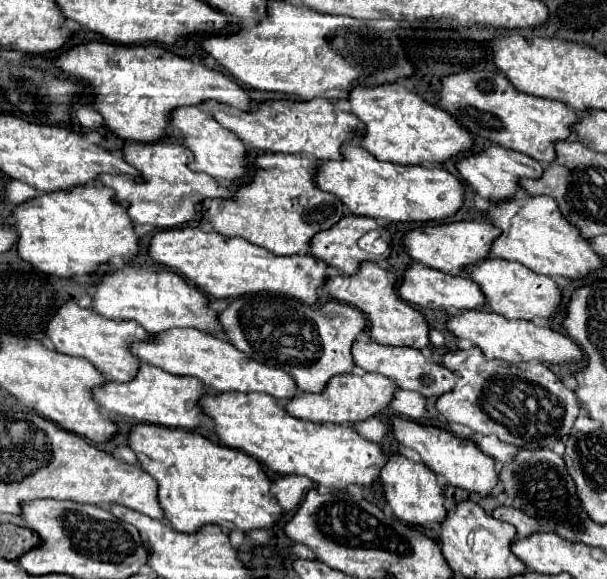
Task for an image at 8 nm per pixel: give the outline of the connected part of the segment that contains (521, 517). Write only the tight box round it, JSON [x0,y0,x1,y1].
[494,507,540,537]

